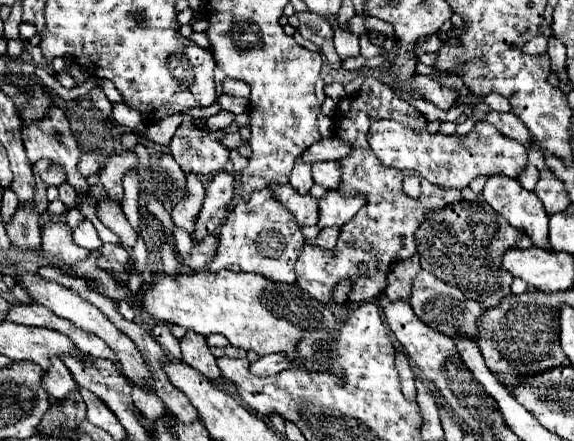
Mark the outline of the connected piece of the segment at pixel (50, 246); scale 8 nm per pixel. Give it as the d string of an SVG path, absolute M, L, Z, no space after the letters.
M47 220L41 226L41 240L41 252L45 254L45 258L65 262L67 266L73 266L89 254L89 250L75 246L73 234L65 222Z

